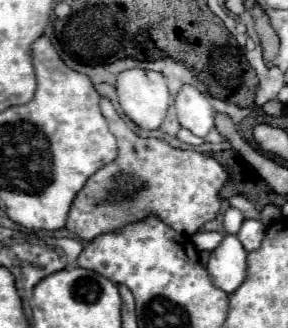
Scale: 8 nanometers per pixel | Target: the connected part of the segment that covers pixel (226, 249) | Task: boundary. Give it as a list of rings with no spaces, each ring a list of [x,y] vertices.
[[[227,234],[223,242],[211,252],[207,264],[209,276],[217,288],[233,294],[247,276],[247,252],[237,236]]]

